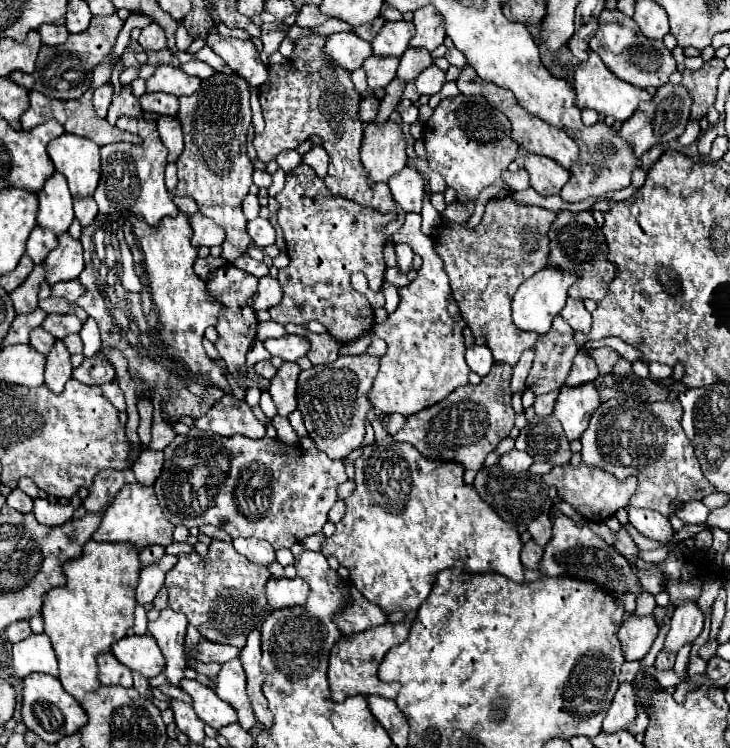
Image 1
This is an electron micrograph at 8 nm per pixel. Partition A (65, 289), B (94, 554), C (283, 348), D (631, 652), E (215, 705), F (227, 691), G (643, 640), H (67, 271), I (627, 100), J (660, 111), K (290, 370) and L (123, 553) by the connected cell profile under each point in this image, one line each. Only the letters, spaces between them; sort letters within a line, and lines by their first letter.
A
B L
C
D G
E
F
H
I
J
K

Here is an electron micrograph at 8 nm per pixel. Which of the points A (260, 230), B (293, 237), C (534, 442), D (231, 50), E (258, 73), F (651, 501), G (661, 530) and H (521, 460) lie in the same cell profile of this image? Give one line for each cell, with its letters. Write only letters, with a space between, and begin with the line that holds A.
A
B
C
D E
F
G
H

